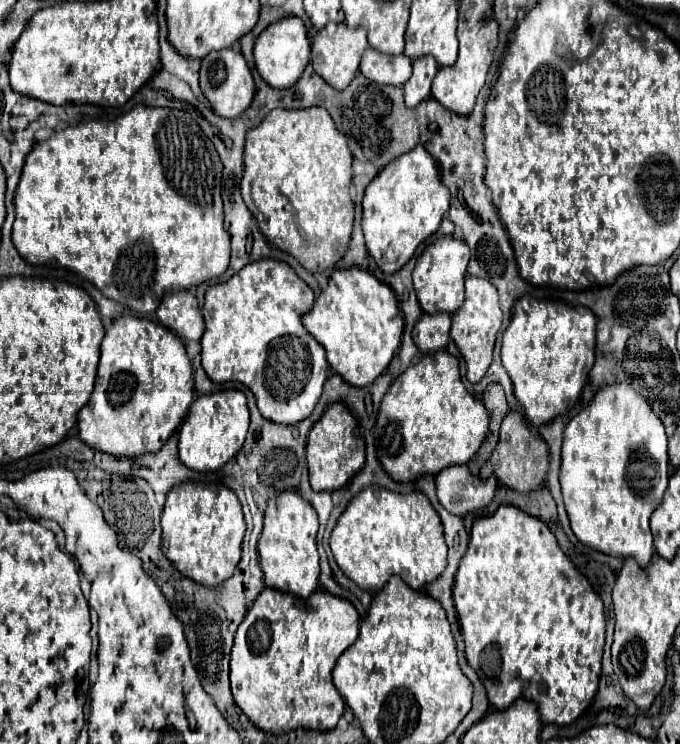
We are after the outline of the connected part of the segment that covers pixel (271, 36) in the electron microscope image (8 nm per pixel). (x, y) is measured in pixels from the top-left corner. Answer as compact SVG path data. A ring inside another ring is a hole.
M282 17L268 25L258 37L254 45L254 59L256 69L262 75L262 79L276 89L286 89L298 81L298 77L304 73L308 61L310 61L310 39L306 25L300 17Z

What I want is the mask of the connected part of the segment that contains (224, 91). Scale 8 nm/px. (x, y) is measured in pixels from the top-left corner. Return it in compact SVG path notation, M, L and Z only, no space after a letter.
M220 49L202 59L200 87L202 87L202 93L206 95L206 99L210 101L214 113L218 113L220 117L242 115L244 109L248 109L248 105L252 103L252 97L256 91L252 73L250 73L242 53L234 51L234 49Z

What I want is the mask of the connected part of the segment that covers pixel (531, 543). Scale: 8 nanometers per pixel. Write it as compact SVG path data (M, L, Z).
M500 505L494 515L478 517L456 573L454 605L466 643L468 665L484 683L494 709L502 711L514 699L526 697L538 703L542 723L568 725L592 703L604 649L604 605L592 583L560 551L556 537L544 521L514 505Z

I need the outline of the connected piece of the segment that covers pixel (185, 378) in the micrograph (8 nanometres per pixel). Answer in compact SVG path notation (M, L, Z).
M120 315L106 329L94 391L78 411L80 439L116 457L158 453L184 421L194 397L194 373L180 337L146 317Z

